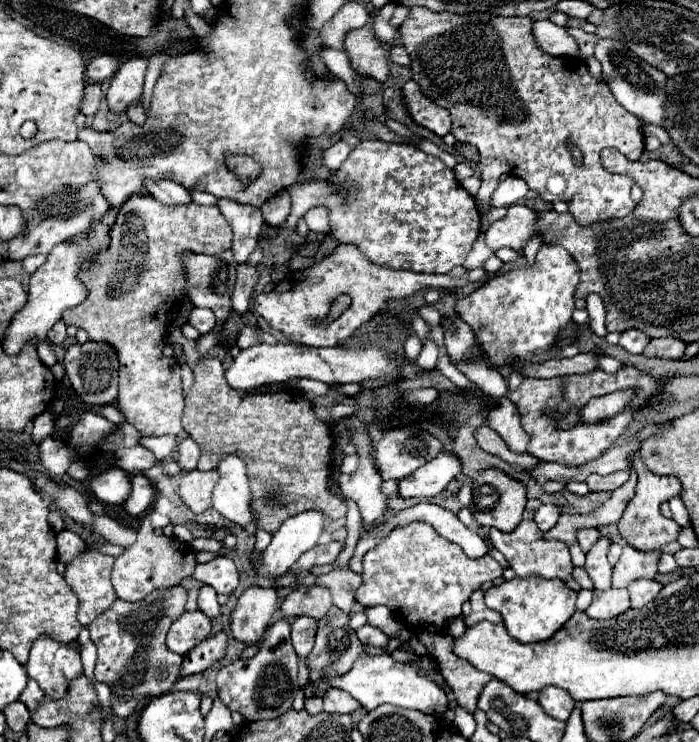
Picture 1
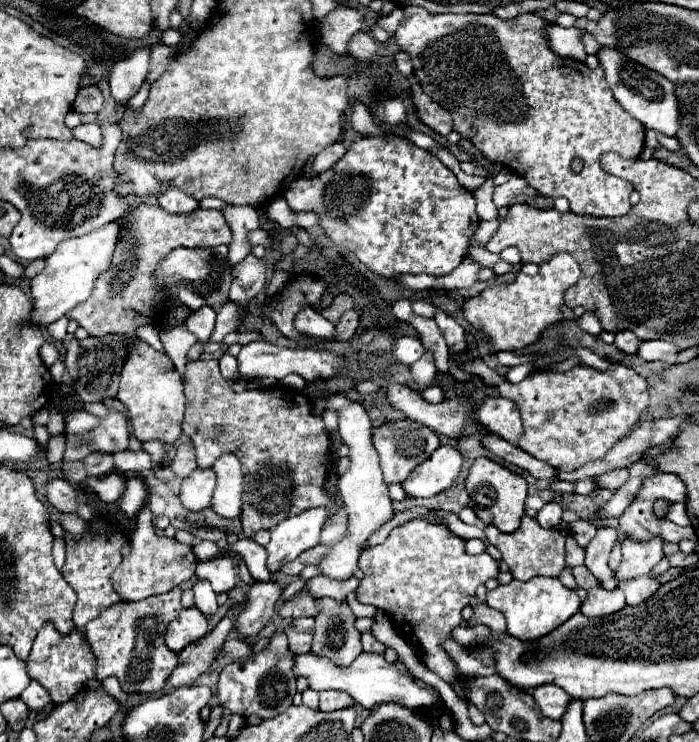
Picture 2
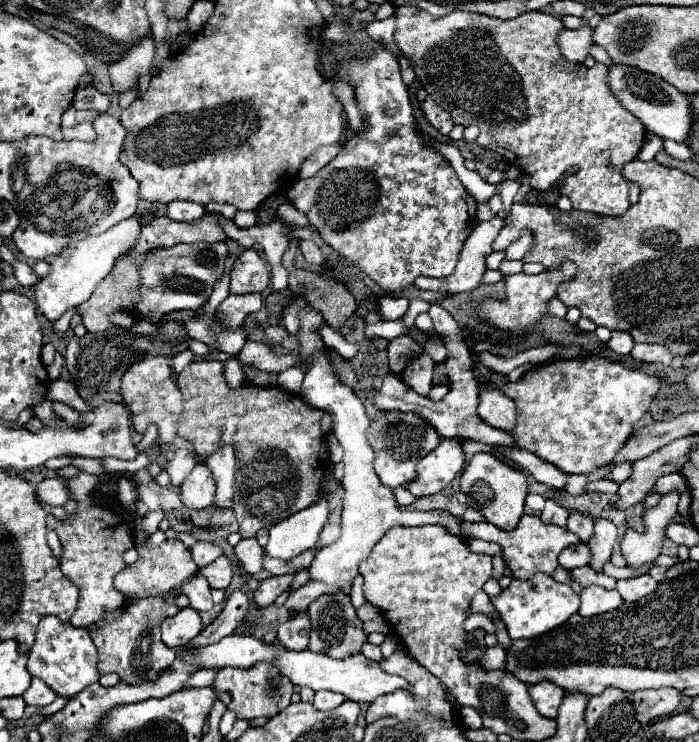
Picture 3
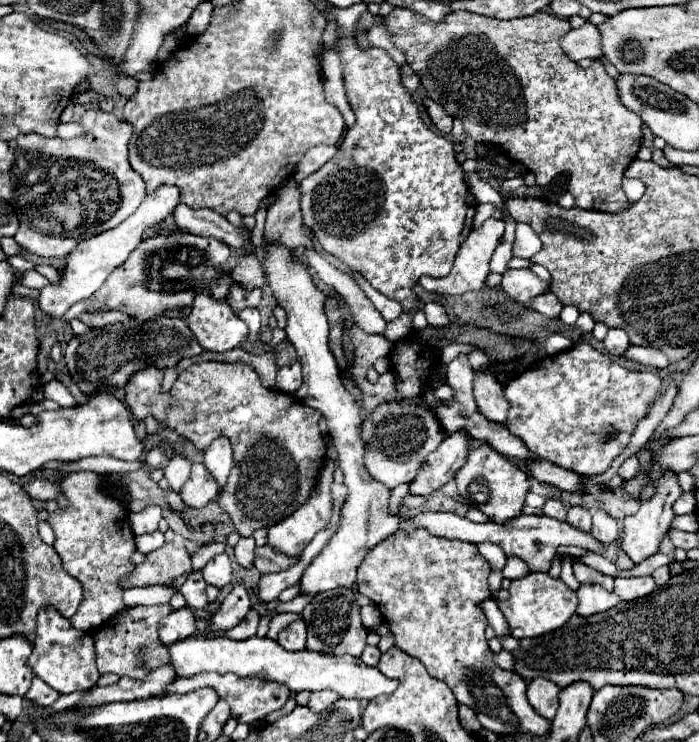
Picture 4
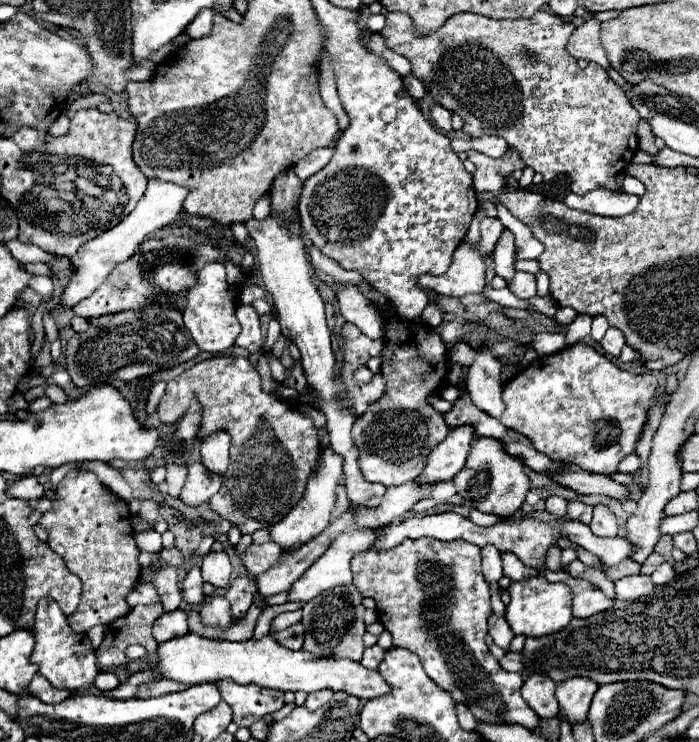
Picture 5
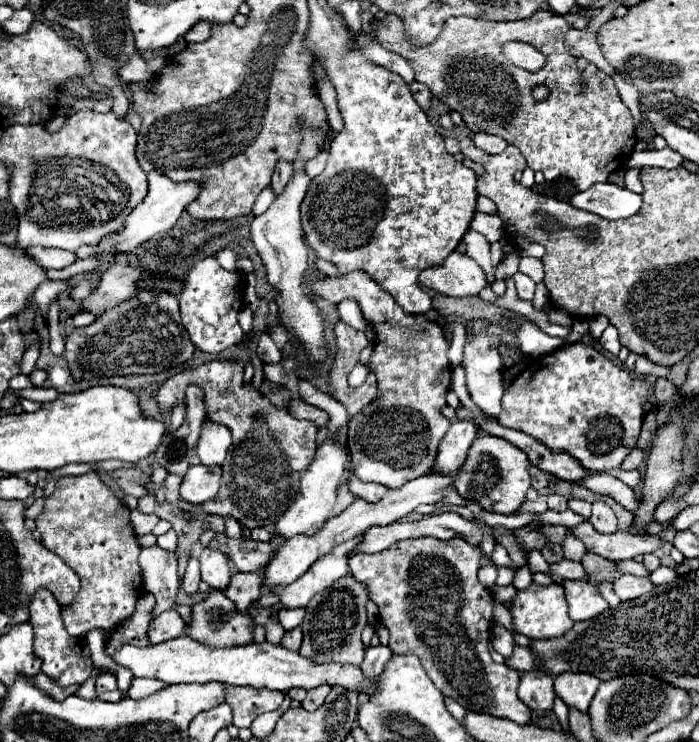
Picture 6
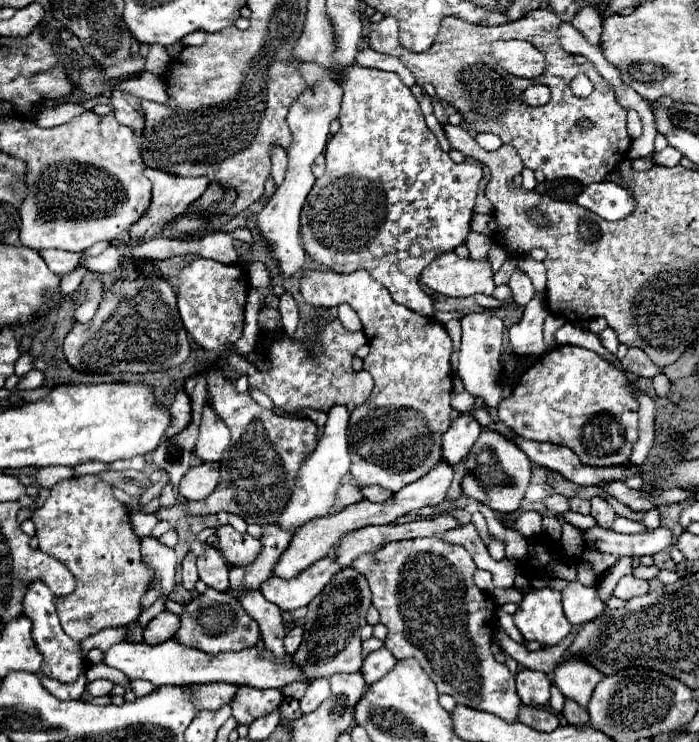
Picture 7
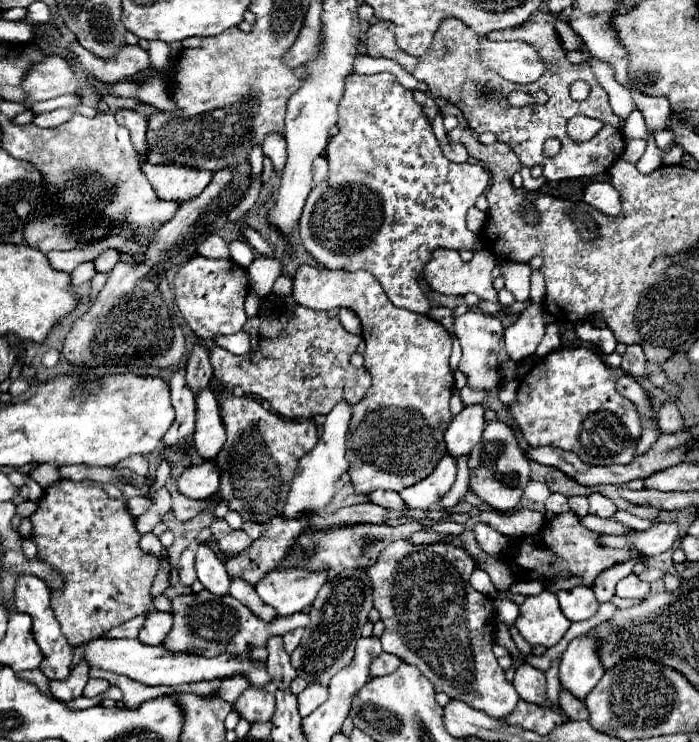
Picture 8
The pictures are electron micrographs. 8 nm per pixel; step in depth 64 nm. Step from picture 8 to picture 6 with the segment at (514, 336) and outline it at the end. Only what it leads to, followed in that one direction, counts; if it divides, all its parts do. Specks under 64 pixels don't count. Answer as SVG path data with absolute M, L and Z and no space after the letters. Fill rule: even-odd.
M544 284L536 286L536 294L534 294L534 300L532 300L532 306L536 310L544 310L548 306L548 292L546 292ZM526 320L524 324L518 326L516 342L518 342L518 348L528 356L544 356L544 354L554 352L556 348L560 348L564 344L560 338L544 334L538 328L538 324L532 320Z

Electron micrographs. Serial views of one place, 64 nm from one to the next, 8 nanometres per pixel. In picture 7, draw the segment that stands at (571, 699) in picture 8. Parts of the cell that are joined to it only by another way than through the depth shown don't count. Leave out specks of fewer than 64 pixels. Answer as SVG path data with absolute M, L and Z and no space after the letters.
M566 700L564 702L562 716L566 718L568 724L578 724L578 726L588 724L588 718L590 718L588 712L586 712L586 708L580 708L580 704L576 704L574 700Z

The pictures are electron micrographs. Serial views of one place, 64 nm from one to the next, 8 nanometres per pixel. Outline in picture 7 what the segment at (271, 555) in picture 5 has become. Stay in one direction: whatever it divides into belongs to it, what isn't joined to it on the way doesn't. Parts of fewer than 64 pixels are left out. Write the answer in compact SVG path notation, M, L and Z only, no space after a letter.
M218 526L216 528L218 536L218 550L224 556L228 564L250 564L256 560L256 556L262 550L262 542L252 538L250 534L240 534L232 526Z

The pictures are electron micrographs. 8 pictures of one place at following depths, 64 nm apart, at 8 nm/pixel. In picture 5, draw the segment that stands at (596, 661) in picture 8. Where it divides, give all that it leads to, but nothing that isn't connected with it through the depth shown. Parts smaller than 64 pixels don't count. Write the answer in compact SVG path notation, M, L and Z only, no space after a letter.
M572 678L564 680L564 684L556 684L556 698L560 702L560 712L568 718L572 724L574 720L586 720L590 702L598 690L598 684L594 680L584 678Z

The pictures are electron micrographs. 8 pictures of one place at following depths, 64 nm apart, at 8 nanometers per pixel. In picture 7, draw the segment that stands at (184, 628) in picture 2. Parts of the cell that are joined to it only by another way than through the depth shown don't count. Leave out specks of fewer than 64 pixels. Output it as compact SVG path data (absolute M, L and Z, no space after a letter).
M164 610L148 622L142 636L144 636L144 642L148 644L162 644L164 640L172 638L176 630L178 630L178 616Z

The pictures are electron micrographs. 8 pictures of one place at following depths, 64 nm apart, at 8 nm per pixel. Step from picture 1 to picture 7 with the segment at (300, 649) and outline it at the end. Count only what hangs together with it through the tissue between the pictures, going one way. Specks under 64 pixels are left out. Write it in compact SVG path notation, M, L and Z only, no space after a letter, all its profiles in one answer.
M292 628L292 630L288 630L286 632L286 638L284 638L284 648L286 648L286 652L292 656L296 650L298 650L298 646L300 646L300 642L302 642L302 628Z

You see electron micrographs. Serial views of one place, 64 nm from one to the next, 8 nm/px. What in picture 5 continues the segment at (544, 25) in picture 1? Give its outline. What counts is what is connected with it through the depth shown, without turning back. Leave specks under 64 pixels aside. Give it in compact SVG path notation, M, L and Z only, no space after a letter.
M590 16L580 28L576 28L570 38L566 50L574 58L584 58L588 62L596 62L602 68L610 68L610 62L606 60L606 54L600 46L600 20Z

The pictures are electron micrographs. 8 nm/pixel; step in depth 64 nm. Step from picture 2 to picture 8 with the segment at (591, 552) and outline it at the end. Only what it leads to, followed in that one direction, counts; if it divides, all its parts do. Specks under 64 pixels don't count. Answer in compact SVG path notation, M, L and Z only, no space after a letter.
M592 492L592 496L588 496L588 502L590 502L590 514L596 514L600 518L610 518L616 512L616 504L600 492Z

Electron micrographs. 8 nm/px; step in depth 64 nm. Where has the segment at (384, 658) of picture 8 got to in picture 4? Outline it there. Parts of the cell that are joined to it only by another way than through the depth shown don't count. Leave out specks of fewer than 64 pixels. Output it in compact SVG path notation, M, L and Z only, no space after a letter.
M366 646L360 658L362 658L362 662L364 662L364 664L376 666L376 664L378 664L378 660L380 660L380 656L382 656L382 652L380 652L380 648L378 648L378 646Z

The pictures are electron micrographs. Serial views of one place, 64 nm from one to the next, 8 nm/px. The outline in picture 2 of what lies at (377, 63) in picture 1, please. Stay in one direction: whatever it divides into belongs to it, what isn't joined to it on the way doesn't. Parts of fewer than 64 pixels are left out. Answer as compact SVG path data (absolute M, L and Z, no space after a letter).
M358 32L352 36L352 40L348 44L348 52L360 60L372 60L374 56L378 56L378 44L368 34Z

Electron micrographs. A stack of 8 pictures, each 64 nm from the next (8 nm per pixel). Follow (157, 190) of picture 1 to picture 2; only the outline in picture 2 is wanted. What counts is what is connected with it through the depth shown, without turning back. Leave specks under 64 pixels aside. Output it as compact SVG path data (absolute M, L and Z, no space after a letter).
M168 190L158 200L160 200L160 206L164 210L170 210L172 214L188 214L188 212L196 212L196 208L200 208L198 200L194 200L192 196L184 194L180 190Z

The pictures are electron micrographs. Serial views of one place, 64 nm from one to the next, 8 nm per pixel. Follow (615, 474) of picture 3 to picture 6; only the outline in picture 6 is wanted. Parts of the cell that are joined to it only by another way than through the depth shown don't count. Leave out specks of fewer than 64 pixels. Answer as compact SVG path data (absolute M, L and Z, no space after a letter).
M636 446L636 448L632 448L632 452L626 456L626 460L624 460L624 464L622 464L620 468L622 468L622 470L638 470L644 460L646 460L646 452Z

